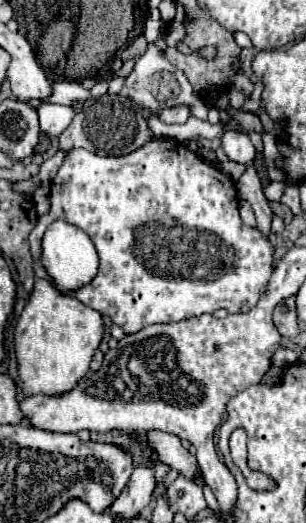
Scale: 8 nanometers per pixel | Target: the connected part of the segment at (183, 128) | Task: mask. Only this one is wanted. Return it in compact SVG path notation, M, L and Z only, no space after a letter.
M190 115L188 121L182 123L182 125L166 125L158 117L150 117L148 127L150 127L150 131L154 133L156 139L174 139L174 141L180 141L180 143L190 141L190 139L198 139L198 137L216 139L226 129L234 129L234 131L242 129L242 125L232 115L226 123L218 123L218 125L210 125L208 121L200 121L194 115Z

